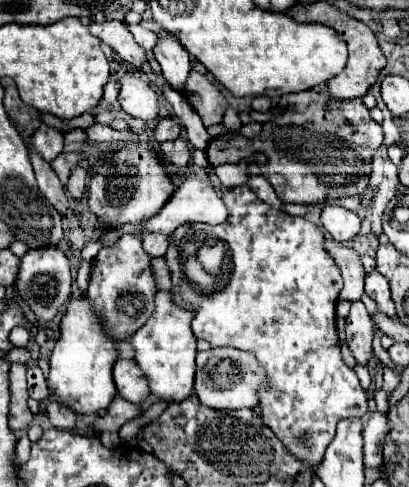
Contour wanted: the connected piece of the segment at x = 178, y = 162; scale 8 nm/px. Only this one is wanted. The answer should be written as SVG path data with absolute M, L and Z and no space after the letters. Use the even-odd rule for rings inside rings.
M178 137L174 141L166 141L160 145L162 149L162 155L176 167L186 167L188 161L190 161L190 149L188 149L188 143L186 139Z

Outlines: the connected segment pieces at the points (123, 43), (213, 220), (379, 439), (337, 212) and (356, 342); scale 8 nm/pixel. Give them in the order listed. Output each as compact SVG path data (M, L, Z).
M106 21L106 23L90 23L90 33L98 37L102 43L110 45L126 63L134 69L142 69L146 63L146 51L130 37L130 31L120 21Z
M190 177L184 179L184 183L174 191L174 195L166 201L166 205L152 217L146 221L146 225L126 225L124 231L156 231L156 233L174 233L180 225L186 223L210 223L210 225L220 225L222 221L226 221L226 205L222 203L222 199L218 197L218 193L212 189L210 183L200 181L198 177Z
M380 411L372 413L368 423L364 425L364 465L366 467L382 467L382 445L390 431L388 417Z
M324 207L322 209L322 225L332 235L334 241L350 241L360 231L360 217L354 211L342 207Z
M354 301L346 319L346 343L358 365L366 367L372 359L372 335L374 321L370 319L362 301Z

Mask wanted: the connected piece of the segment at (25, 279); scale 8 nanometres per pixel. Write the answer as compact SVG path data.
M60 247L30 249L20 263L16 291L38 321L50 321L70 299L70 263Z

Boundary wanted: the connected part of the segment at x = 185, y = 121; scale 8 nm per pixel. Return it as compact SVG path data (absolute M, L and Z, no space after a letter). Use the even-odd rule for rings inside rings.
M146 65L142 71L144 71L146 77L162 91L164 99L172 105L176 117L178 117L180 123L186 127L186 135L188 135L190 143L192 143L196 149L206 149L206 145L210 143L210 135L208 135L206 127L202 125L200 115L190 107L190 103L184 99L184 95L178 93L178 91L174 91L168 83L164 83L162 77L156 77L156 75L152 73L152 69L150 69L150 65Z

